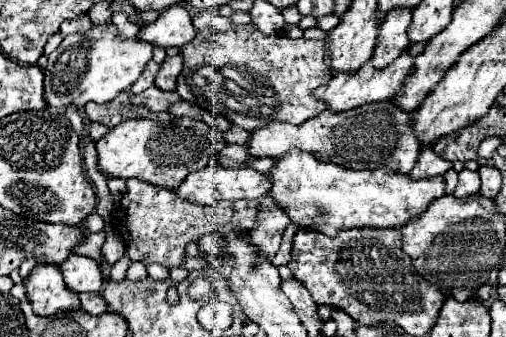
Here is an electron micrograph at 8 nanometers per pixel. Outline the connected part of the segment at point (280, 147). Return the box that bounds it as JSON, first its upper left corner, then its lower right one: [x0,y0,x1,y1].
[248,102,422,174]

